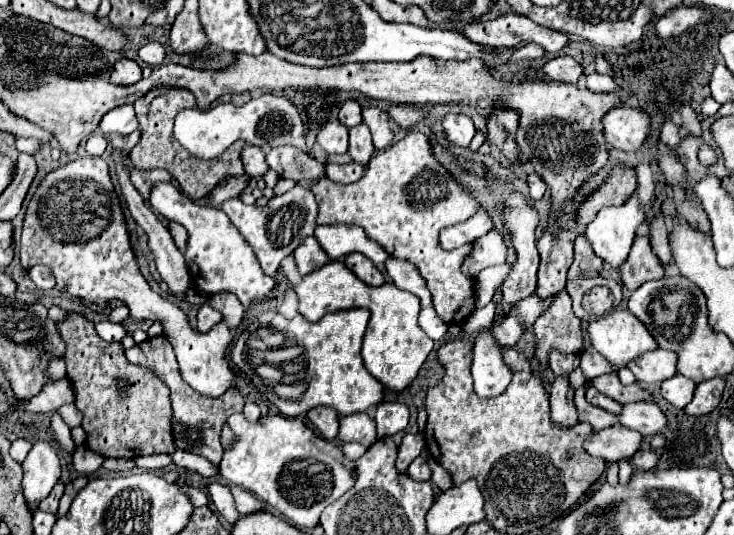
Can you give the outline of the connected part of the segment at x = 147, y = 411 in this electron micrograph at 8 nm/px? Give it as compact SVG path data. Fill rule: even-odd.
M72 312L66 322L60 322L60 334L66 342L66 368L68 368L68 380L74 386L76 392L76 406L84 414L82 428L86 430L86 446L100 452L104 458L138 458L146 454L172 454L176 450L172 442L172 408L168 400L168 386L152 372L144 370L140 366L134 366L126 360L124 348L118 342L104 342L96 330L94 324L84 318L82 314ZM124 376L130 382L130 390L126 398L118 398L118 386L116 380Z

